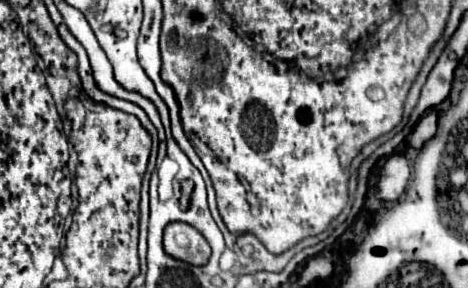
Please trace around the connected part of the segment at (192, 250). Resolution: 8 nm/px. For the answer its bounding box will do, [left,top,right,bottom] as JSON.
[163,222,211,266]

